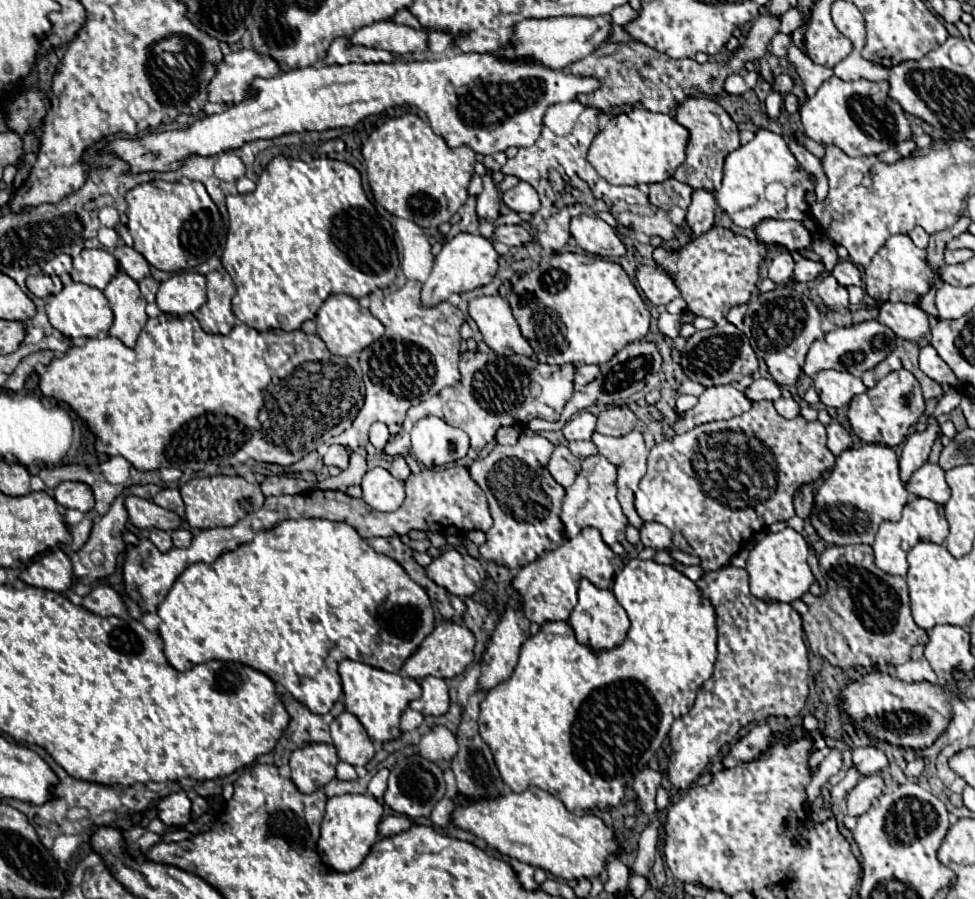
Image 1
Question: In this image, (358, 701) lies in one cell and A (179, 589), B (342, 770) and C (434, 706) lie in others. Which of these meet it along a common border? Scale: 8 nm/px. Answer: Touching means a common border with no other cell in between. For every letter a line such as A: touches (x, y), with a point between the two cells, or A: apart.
A: touches (363, 663)
B: apart
C: touches (419, 696)

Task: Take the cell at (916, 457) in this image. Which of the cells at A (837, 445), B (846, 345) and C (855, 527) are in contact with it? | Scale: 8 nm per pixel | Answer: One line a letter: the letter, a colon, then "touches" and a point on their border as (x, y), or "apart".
A: apart
B: apart
C: touches (899, 471)

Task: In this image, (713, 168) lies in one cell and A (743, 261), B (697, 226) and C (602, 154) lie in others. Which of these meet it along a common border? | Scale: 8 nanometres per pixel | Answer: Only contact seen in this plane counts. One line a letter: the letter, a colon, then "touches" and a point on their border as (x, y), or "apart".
A: apart
B: touches (705, 189)
C: touches (687, 140)

